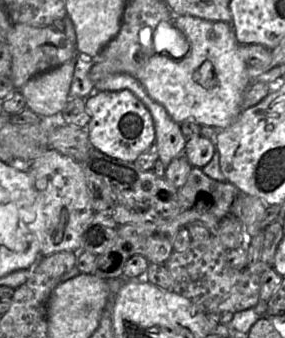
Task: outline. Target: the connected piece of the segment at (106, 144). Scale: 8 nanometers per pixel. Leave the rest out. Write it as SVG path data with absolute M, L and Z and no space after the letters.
M95 91L86 99L90 121L86 128L90 143L102 153L134 162L155 142L155 126L150 111L131 91Z

